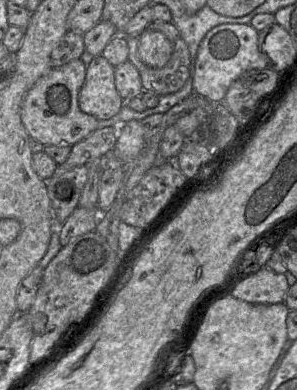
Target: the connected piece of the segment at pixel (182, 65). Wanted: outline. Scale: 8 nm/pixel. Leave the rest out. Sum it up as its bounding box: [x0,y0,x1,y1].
[126,21,190,96]

